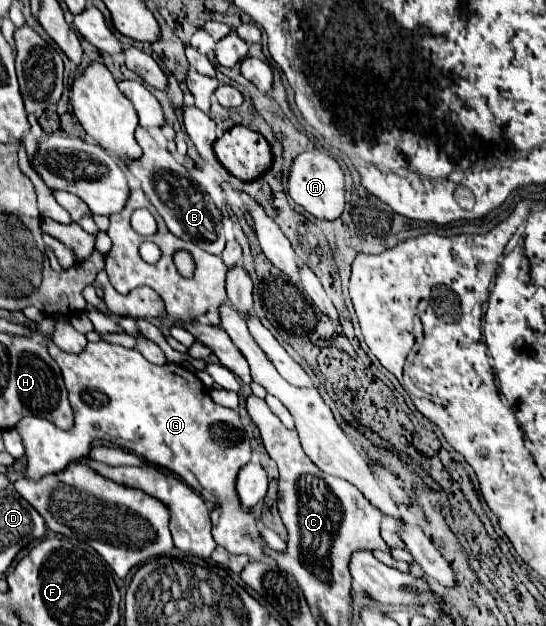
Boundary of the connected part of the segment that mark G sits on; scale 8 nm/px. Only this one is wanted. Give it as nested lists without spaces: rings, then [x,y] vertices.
[[[48,337],[48,353],[62,369],[64,385],[70,393],[70,405],[74,409],[74,427],[61,430],[36,415],[27,415],[16,425],[16,431],[26,447],[26,475],[30,479],[62,471],[68,461],[88,455],[92,445],[98,441],[124,447],[138,453],[144,461],[172,471],[186,485],[194,489],[200,485],[202,489],[214,493],[214,503],[220,505],[222,511],[230,507],[228,523],[224,523],[222,515],[212,521],[214,541],[234,555],[244,553],[256,561],[264,559],[264,541],[258,533],[256,519],[240,507],[234,491],[234,477],[252,455],[250,441],[244,431],[236,431],[226,425],[224,407],[210,399],[208,391],[192,371],[172,363],[152,365],[140,355],[140,351],[104,341],[88,343],[84,351],[74,355],[58,349],[52,337]]]

